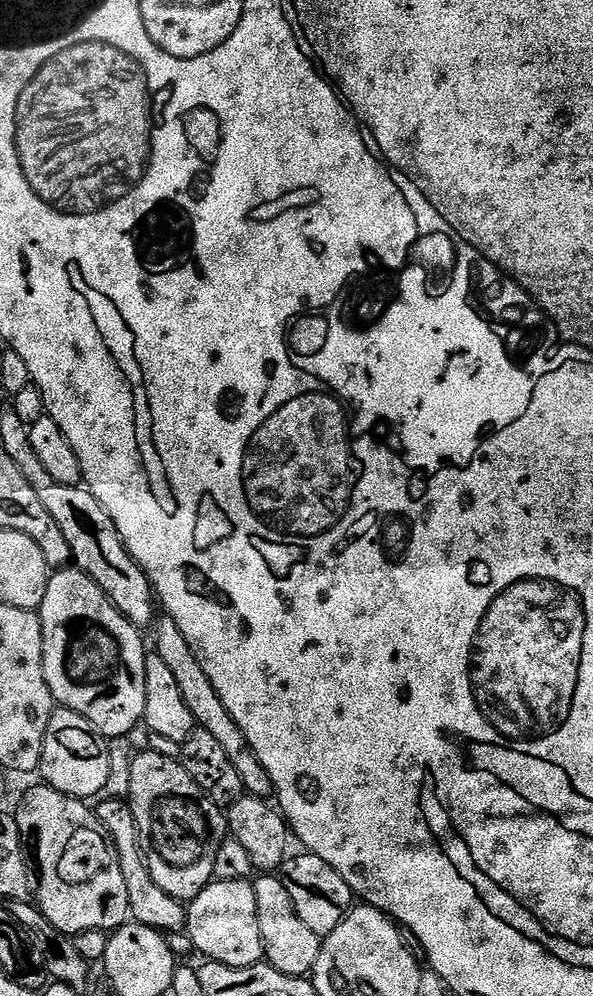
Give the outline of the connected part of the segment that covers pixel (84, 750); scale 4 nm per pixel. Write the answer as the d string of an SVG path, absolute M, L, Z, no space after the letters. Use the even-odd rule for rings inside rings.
M57 707L50 718L50 726L46 726L46 738L42 742L42 762L38 769L43 783L49 788L58 790L67 796L74 796L78 800L85 801L88 796L96 795L106 786L106 780L110 775L110 750L109 741L96 729L82 714L78 714L69 708Z

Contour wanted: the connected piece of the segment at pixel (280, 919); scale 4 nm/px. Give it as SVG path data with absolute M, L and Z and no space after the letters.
M257 875L252 889L267 963L287 976L307 977L318 962L322 937L314 934L314 930L310 930L310 926L306 926L306 922L298 918L298 910L294 910L294 902L279 875Z

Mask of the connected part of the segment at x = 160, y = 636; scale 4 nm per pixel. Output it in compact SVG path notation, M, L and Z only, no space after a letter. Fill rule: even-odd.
M167 614L161 615L155 621L154 633L156 632L156 648L154 654L166 662L166 666L174 673L174 678L178 682L178 687L182 689L182 699L186 706L190 706L190 714L194 714L199 727L210 730L214 734L214 739L222 745L222 750L230 757L230 763L234 765L234 770L238 770L239 776L244 783L244 791L250 796L262 796L265 798L273 795L272 779L270 774L258 762L250 742L246 742L246 734L238 730L238 722L230 718L230 710L222 706L222 698L218 698L218 690L214 690L214 685L210 683L210 678L206 678L206 670L202 670L202 662L198 662L198 654L190 650L190 642L186 642L186 634L178 630L178 622L170 618Z

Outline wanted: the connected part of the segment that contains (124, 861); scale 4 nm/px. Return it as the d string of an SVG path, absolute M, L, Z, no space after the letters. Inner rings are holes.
M114 799L102 802L94 811L116 848L118 862L122 866L122 878L126 878L128 911L131 919L135 923L158 928L165 934L173 934L172 932L178 931L179 928L181 931L188 922L185 905L170 898L170 894L166 894L166 890L162 890L162 886L158 886L154 878L150 878L150 870L140 850L140 835L136 832L136 818L132 813L132 805L127 799Z

